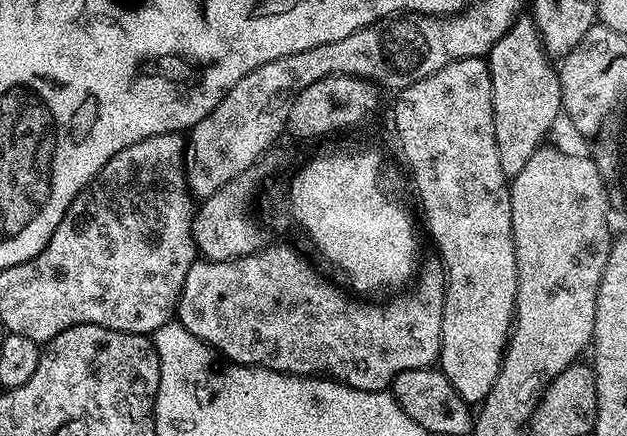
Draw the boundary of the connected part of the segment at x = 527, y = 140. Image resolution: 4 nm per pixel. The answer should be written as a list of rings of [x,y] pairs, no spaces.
[[[519,17],[492,45],[488,56],[492,77],[492,113],[496,125],[496,149],[500,153],[500,169],[513,177],[528,165],[532,156],[540,150],[542,138],[549,133],[563,114],[560,81],[555,64],[547,54],[533,18]]]

